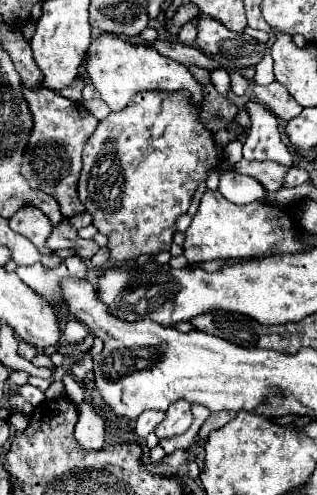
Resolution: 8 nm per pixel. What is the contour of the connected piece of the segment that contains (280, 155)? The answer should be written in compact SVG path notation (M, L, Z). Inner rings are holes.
M247 101L245 109L251 117L251 127L243 143L243 157L257 159L257 161L273 159L273 161L293 167L297 163L297 157L281 141L277 117L265 105L257 101Z

